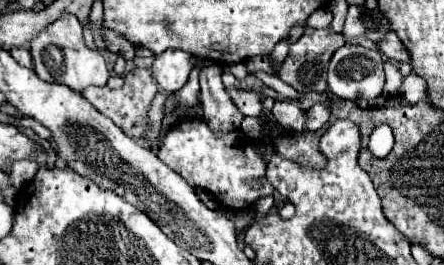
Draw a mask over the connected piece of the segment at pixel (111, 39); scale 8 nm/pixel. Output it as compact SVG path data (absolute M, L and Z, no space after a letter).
M101 24L101 34L103 34L103 40L105 40L105 46L111 50L111 52L123 52L125 60L131 60L135 56L135 46L131 46L123 36L119 36L117 32L105 28Z

